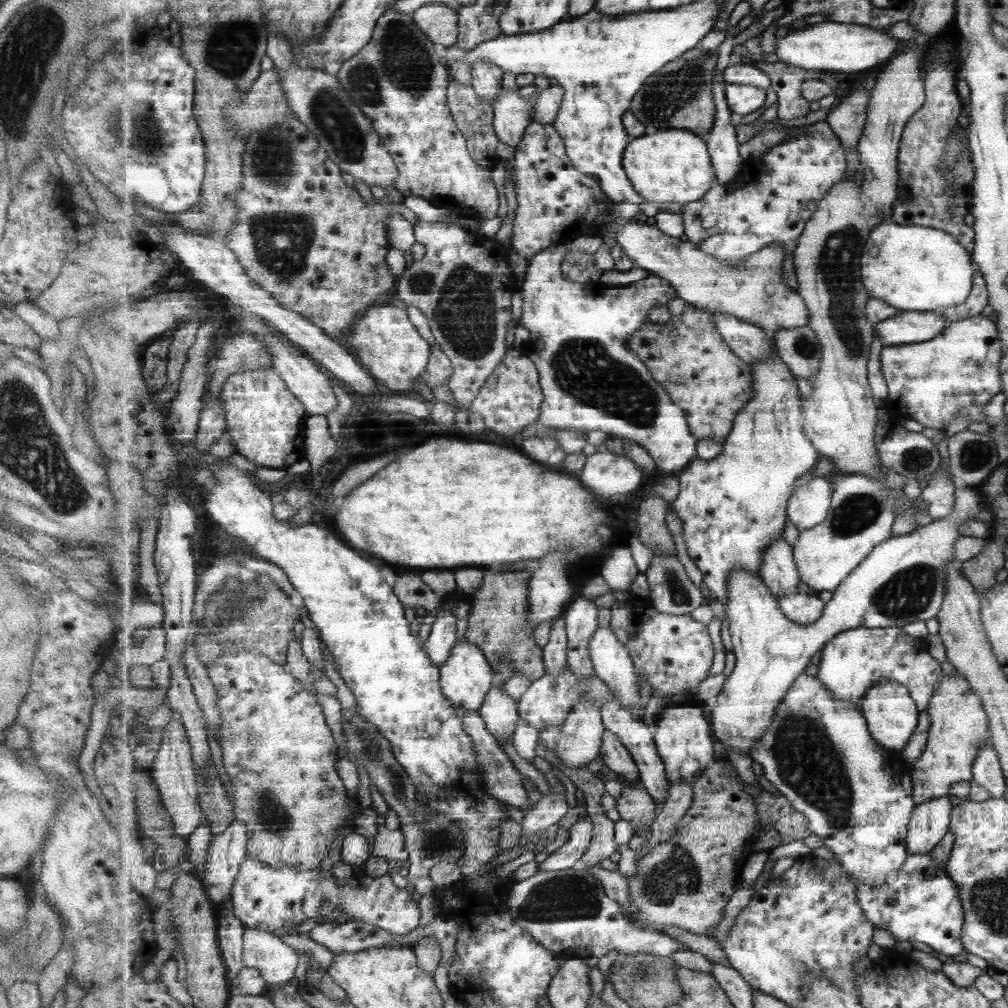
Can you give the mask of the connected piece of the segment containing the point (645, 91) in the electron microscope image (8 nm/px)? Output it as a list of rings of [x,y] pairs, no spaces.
[[[718,50],[713,51],[713,58],[683,60],[680,58],[668,63],[660,71],[647,79],[643,88],[635,95],[630,108],[633,115],[645,126],[653,126],[657,131],[668,131],[669,129],[688,129],[697,135],[711,133],[716,124],[716,100],[714,99],[714,72],[719,58]]]

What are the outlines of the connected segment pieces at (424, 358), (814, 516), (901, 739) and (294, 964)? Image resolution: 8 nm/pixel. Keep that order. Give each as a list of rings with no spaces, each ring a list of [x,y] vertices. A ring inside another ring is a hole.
[[[379,303],[361,315],[348,336],[346,346],[369,373],[387,389],[407,390],[426,371],[432,346],[412,323],[407,309]]]
[[[827,477],[812,478],[789,501],[788,519],[799,532],[819,527],[828,518],[834,492],[835,486]]]
[[[888,678],[869,690],[862,700],[861,708],[868,720],[873,739],[894,753],[903,754],[909,741],[912,740],[913,733],[917,730],[921,714],[909,689],[904,684]]]
[[[258,928],[244,932],[245,967],[257,968],[269,989],[298,980],[300,953],[287,946],[279,936]]]

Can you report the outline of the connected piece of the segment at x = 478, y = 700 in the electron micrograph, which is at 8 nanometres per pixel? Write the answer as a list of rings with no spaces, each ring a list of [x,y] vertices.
[[[465,635],[455,645],[451,658],[440,668],[440,673],[442,691],[459,711],[463,709],[480,711],[493,688],[497,675],[485,653],[472,641],[467,640]]]

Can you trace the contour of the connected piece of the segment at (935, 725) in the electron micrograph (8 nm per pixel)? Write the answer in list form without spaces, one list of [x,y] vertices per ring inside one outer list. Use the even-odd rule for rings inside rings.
[[[956,671],[953,673],[955,675],[949,675],[949,677],[947,674],[942,673],[937,681],[932,698],[929,699],[928,707],[925,710],[930,716],[925,752],[910,766],[913,769],[914,799],[918,805],[929,799],[948,796],[952,784],[970,781],[976,752],[980,750],[980,746],[988,742],[987,713],[984,712],[979,697],[972,693],[972,687],[968,684],[967,677],[961,676]]]

